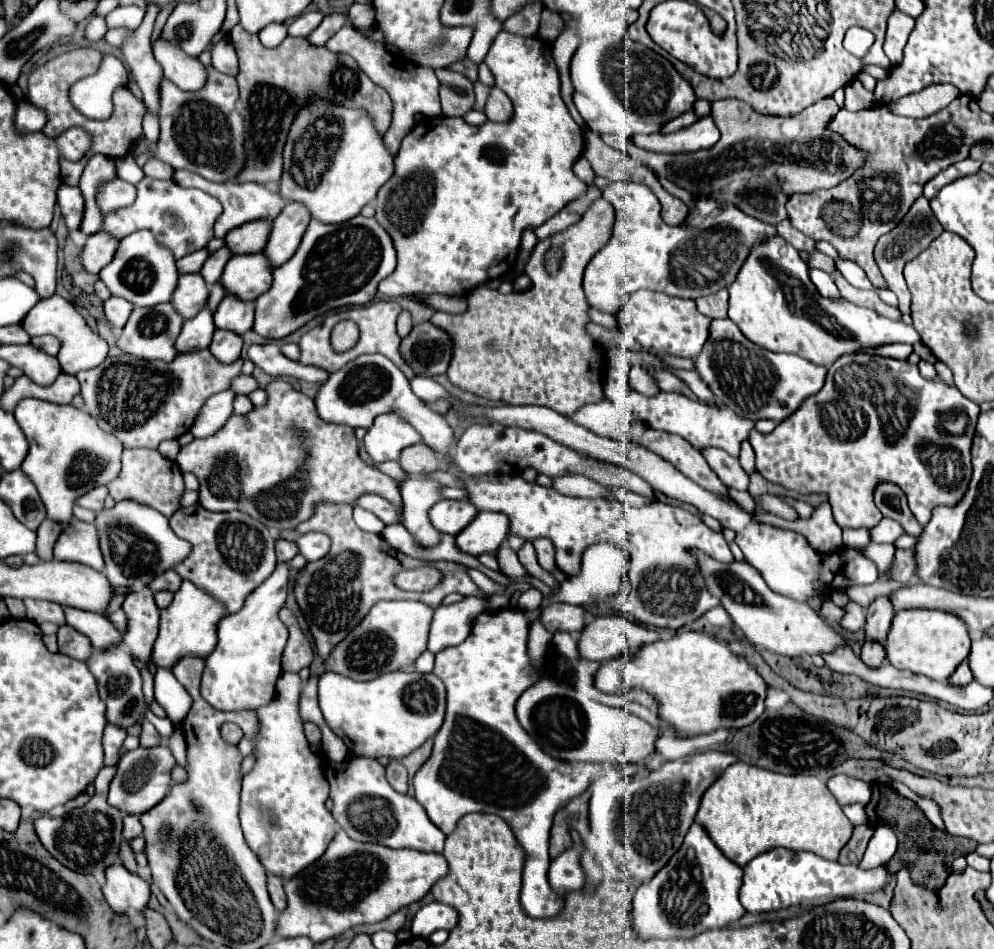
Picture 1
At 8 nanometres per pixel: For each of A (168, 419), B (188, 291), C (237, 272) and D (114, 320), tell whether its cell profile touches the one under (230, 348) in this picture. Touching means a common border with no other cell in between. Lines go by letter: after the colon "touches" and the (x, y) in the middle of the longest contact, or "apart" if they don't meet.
A: touches (222, 362)
B: apart
C: apart
D: apart

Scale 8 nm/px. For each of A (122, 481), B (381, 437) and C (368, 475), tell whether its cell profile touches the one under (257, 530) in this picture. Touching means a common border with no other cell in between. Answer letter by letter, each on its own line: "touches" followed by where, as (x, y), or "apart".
A: touches (174, 511)
B: apart
C: touches (237, 510)

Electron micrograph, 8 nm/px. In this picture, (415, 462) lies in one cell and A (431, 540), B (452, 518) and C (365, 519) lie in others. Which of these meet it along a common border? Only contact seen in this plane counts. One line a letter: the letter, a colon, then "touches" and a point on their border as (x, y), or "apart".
A: touches (418, 475)
B: apart
C: apart

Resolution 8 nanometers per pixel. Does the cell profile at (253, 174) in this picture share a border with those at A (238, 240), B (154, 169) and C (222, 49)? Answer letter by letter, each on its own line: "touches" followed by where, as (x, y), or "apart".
A: apart
B: apart
C: touches (235, 53)

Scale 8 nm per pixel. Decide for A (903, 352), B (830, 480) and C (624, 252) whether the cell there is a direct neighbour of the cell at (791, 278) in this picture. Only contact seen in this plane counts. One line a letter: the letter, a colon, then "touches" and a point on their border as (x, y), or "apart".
A: touches (889, 344)
B: touches (843, 356)
C: touches (746, 257)

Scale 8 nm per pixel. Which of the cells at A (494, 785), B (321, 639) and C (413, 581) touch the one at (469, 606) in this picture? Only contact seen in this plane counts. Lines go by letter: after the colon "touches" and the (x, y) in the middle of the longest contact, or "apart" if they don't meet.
A: touches (465, 638)
B: touches (475, 596)
C: apart

